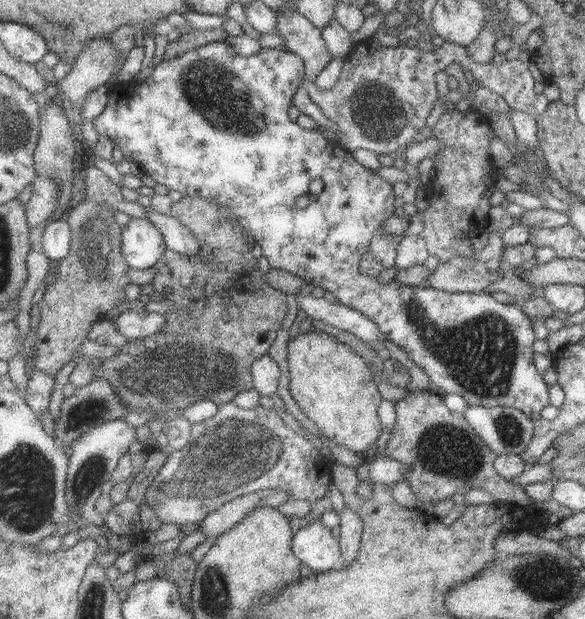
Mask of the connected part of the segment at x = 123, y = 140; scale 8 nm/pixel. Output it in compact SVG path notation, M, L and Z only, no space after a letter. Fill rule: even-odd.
M226 40L223 42L212 42L211 44L200 46L199 48L190 49L189 51L186 51L182 54L167 55L161 63L158 63L155 66L153 73L149 77L146 77L144 81L138 84L135 82L129 82L129 84L124 84L124 88L118 89L118 92L116 92L116 98L112 98L112 100L110 100L110 104L108 104L108 106L106 107L104 114L100 114L100 116L97 116L94 120L94 123L95 127L98 129L98 132L101 135L108 136L115 144L119 146L119 148L122 150L122 153L124 154L124 157L134 160L136 163L138 163L140 165L140 168L144 170L144 174L150 176L155 182L163 184L165 187L168 188L168 190L170 189L180 192L182 196L194 197L198 195L202 198L211 198L214 199L217 203L229 207L230 210L234 213L234 216L236 216L236 218L240 220L240 223L244 224L245 231L250 232L250 235L254 236L256 244L263 250L263 256L268 258L268 264L270 265L270 267L286 271L288 273L291 273L292 275L295 275L296 277L299 277L300 279L304 279L309 284L308 288L320 287L324 291L333 293L333 295L338 299L338 302L342 305L347 305L351 308L354 308L355 310L360 310L362 314L374 320L376 324L378 324L378 327L383 332L384 336L386 336L386 338L388 338L390 341L392 341L399 347L402 347L420 367L424 368L425 372L429 376L430 381L434 382L434 385L439 387L439 391L442 394L455 393L456 395L459 395L460 397L465 399L468 405L472 406L482 406L486 408L495 406L510 407L519 410L520 412L523 412L526 416L529 416L531 419L539 418L540 410L542 410L544 406L548 406L549 388L548 386L546 386L546 382L544 382L542 376L538 374L538 372L534 368L534 364L532 363L532 356L534 356L534 342L536 340L535 332L532 331L531 320L528 318L525 311L521 309L520 305L512 305L510 303L500 304L500 302L496 302L496 300L494 300L494 298L492 298L492 296L490 296L490 294L488 293L446 292L444 290L436 290L436 288L430 288L426 285L414 287L411 285L402 284L402 282L399 282L397 278L393 279L391 283L384 284L384 282L380 282L378 277L372 278L370 276L360 274L360 260L362 260L362 256L364 256L364 253L368 252L370 244L372 244L373 241L372 238L374 238L374 234L376 234L376 230L378 230L380 226L383 227L384 222L386 222L386 220L388 220L388 218L390 218L390 216L394 214L395 202L397 197L396 194L394 194L394 186L392 186L392 184L390 184L388 180L384 180L384 178L382 178L382 176L378 174L378 171L370 170L368 167L364 166L363 163L358 162L356 160L356 157L350 150L346 150L344 147L338 145L333 140L326 138L326 135L317 130L316 128L310 130L302 128L302 126L298 126L298 124L296 124L296 121L294 122L294 120L290 120L290 116L288 116L288 110L290 110L290 106L292 106L292 96L296 94L296 88L300 88L301 82L303 81L303 78L305 78L306 76L307 66L303 61L303 58L299 54L294 54L293 52L287 51L286 49L282 49L280 47L264 48L258 54L253 54L252 56L242 56L241 54L238 54ZM314 178L320 178L324 184L323 191L319 193L318 196L314 196L314 194L310 192L310 184L312 184L312 180L314 180ZM300 196L307 196L307 198L309 199L309 205L304 209L298 207L298 198L300 198Z

